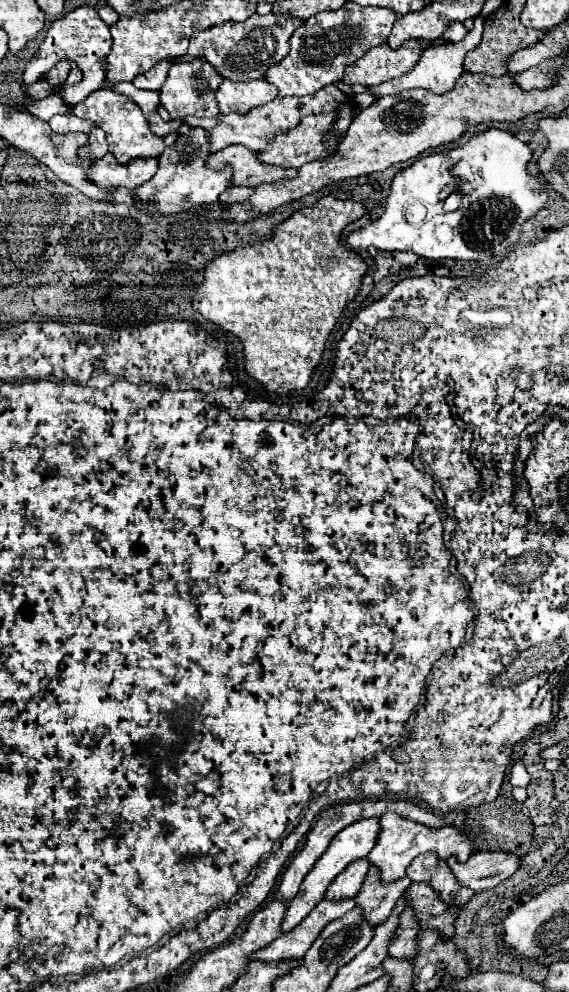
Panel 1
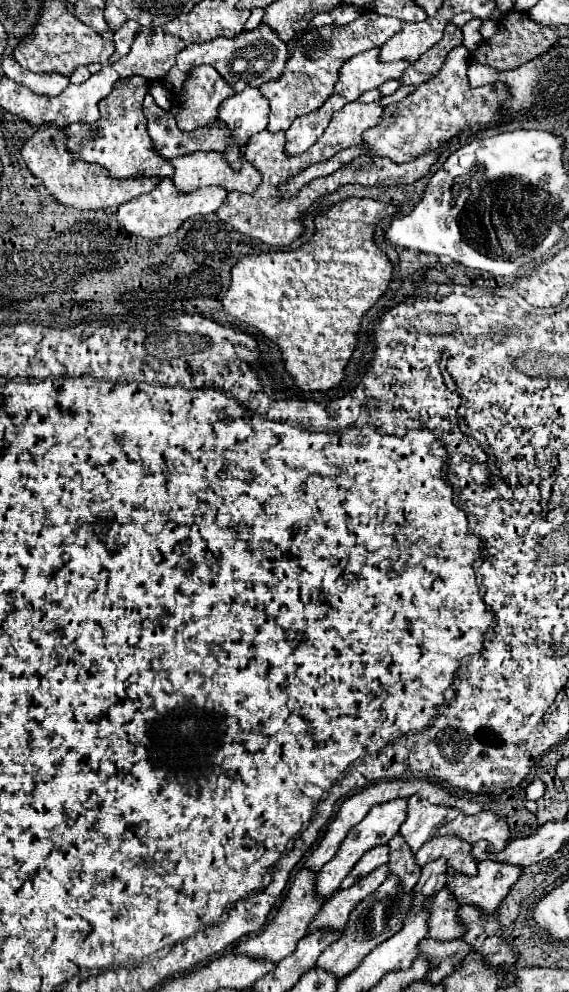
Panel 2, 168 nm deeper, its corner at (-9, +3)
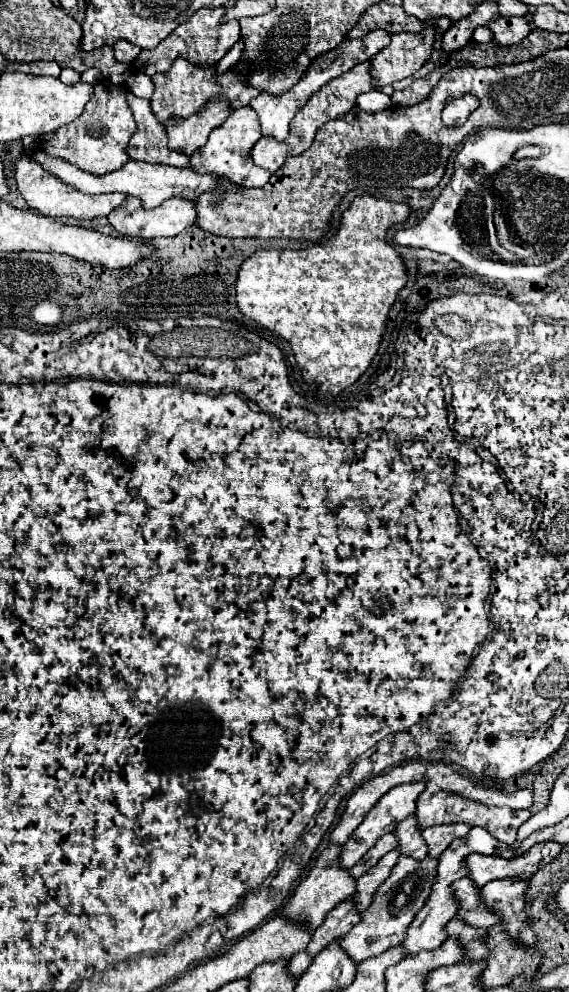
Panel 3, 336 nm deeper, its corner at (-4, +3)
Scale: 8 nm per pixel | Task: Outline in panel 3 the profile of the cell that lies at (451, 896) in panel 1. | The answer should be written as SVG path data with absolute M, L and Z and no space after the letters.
M448 823L448 825L436 825L430 829L424 829L422 835L428 843L428 855L432 857L432 853L442 853L454 839L464 839L466 833L470 831L470 825L462 825L462 823Z

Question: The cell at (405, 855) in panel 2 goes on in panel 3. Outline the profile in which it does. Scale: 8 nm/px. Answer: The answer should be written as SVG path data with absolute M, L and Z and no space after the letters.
M414 815L406 817L394 831L400 841L400 851L402 855L414 857L414 859L424 859L426 857L426 841L422 841L422 831L418 829L418 819Z

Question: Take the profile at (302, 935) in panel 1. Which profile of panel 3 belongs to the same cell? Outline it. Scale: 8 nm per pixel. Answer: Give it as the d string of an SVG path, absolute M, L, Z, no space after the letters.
M398 849L386 853L368 873L364 873L364 875L358 879L358 891L356 891L356 895L354 895L358 911L364 911L364 909L370 905L370 901L374 901L374 893L376 893L378 885L382 885L382 881L386 881L386 877L390 875L392 867L394 867L396 861L398 861L398 857L400 857Z

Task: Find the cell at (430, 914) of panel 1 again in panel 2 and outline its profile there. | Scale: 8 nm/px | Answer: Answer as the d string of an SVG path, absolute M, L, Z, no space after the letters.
M483 861L479 863L479 873L475 877L467 877L449 869L445 887L459 905L475 905L485 913L495 913L519 875L521 867Z

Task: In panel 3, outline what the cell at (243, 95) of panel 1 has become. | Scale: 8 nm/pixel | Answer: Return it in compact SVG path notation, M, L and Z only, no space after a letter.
M242 107L242 109L234 109L228 119L210 133L206 145L202 149L198 149L192 159L190 159L190 167L198 173L212 173L212 175L222 175L228 177L230 181L242 185L242 187L262 187L268 183L270 179L270 171L266 169L258 169L252 161L250 161L250 149L254 147L254 143L260 137L260 125L258 125L258 117L250 107Z

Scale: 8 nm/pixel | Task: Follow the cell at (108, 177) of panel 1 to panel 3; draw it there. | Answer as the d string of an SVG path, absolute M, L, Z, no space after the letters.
M22 155L16 159L16 185L22 193L26 205L30 209L40 211L46 217L74 217L74 219L94 219L94 217L108 217L108 213L116 207L120 207L126 199L124 193L108 193L108 195L84 195L78 193L74 187L54 179L48 171L44 171L36 161L30 161L30 157Z

